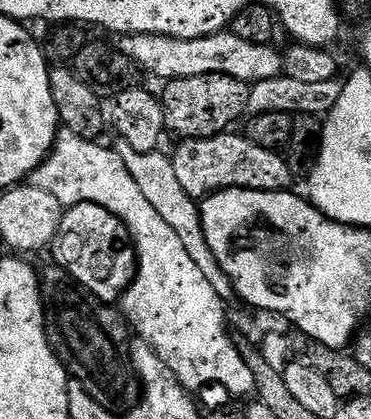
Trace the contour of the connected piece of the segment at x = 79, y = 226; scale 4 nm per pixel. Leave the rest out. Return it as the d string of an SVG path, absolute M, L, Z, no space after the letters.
M75 204L66 207L51 248L52 251L57 251L56 263L69 273L70 278L82 284L104 304L116 305L126 290L133 285L133 279L137 277L137 248L133 245L133 235L127 230L127 226L123 226L119 217L111 214L111 210L103 210L103 206Z

